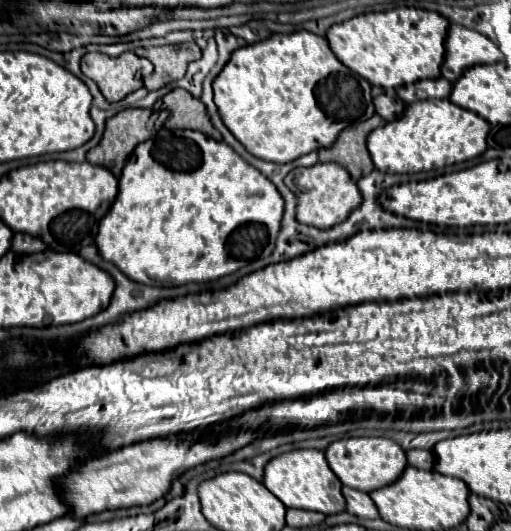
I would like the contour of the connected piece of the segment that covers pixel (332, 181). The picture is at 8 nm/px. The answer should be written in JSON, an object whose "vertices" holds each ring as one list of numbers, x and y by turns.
{"vertices":[[318,162,312,168,302,168,300,172,288,174,284,182,290,190,296,190,296,196,298,196,296,218,308,226,332,228,332,226,344,222,344,218,348,218,348,214,352,210,356,210,362,202,362,194,358,190,356,182,348,174,348,170,340,164]]}

